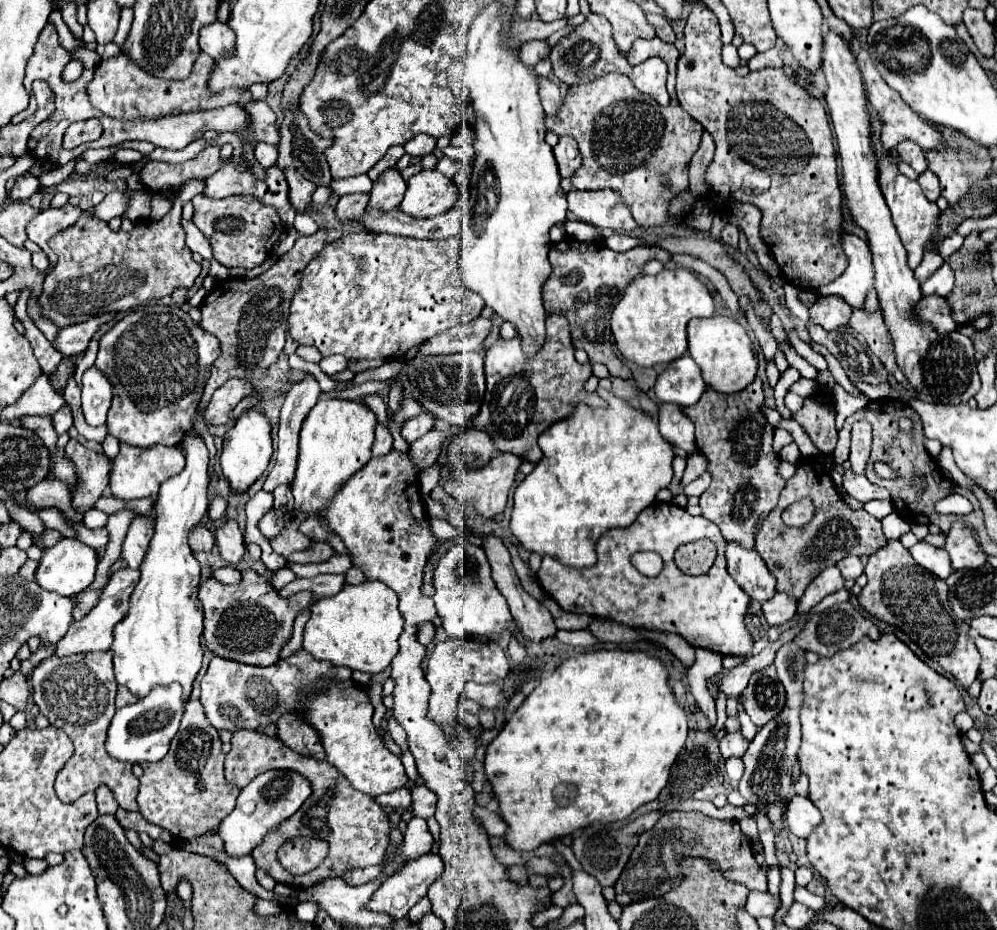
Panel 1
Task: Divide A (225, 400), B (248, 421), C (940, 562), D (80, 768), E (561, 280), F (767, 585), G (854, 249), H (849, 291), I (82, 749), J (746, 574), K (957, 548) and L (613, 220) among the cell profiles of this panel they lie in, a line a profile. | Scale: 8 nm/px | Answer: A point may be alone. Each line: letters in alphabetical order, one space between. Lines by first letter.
A
B
C
D I
E
F J
G H
K
L

